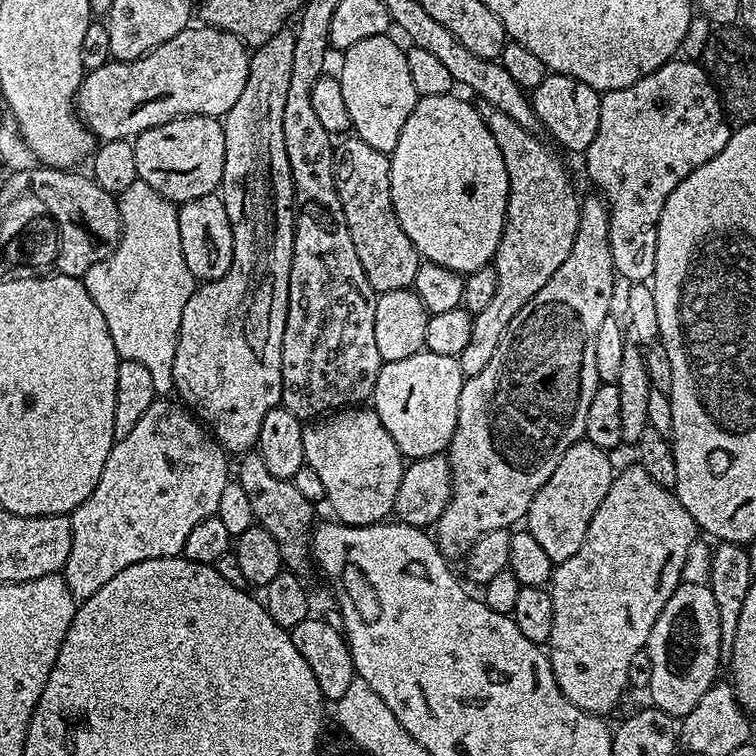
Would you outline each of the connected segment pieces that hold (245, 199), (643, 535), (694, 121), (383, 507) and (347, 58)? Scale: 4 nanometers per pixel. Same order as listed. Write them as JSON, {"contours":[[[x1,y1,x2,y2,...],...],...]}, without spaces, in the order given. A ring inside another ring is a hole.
{"contours":[[[282,30,270,42,266,42,261,48,255,49,248,58,248,73,246,74,246,87,242,90,242,95,234,106,222,118,224,126,224,137,226,138,226,162,224,163,224,173,222,183,218,189,224,204,228,209,234,210,234,254,230,262,230,270,217,280,210,280,201,283,196,291,192,293,190,302,186,302,186,310,182,310,182,326,180,327,180,337,178,346,174,354,174,366,172,367,172,382,175,391,180,391,179,399,207,427,210,429,216,441,219,442,225,453,247,454,257,447,262,430,262,418,270,414,280,404,282,394,282,338,286,330,286,310,288,309,288,287,290,286,290,262,292,261,292,247,294,246,294,234,296,233,296,191,292,185,292,171,290,170,290,158,286,154,286,142,280,135,280,112,286,110,286,94,290,91,290,70,294,70,294,44,296,37,291,31],[248,140,276,140,273,148,248,148]],[[632,462,629,468,624,468,621,472,619,469,613,475,610,490,606,490,606,498,602,498,602,506,598,506,598,510,594,510,594,518,590,518,590,526,586,530,586,538,582,542,578,554,570,554,570,558,559,561,553,567,550,581,552,605,554,606,554,626,550,630,546,651,548,661,552,663,554,678,562,690,562,694,566,698,570,698,570,702,574,702,574,706,587,712,608,714,608,711,623,698,624,687,628,684,628,671,632,668,632,659,639,652,641,655,647,649,650,630,654,626,654,622,658,622,658,614,662,614,670,594,674,594,674,590,682,582,683,576,680,575,684,572,684,563,688,560,688,551,692,548,692,539,695,536,698,536,698,529,694,518,690,518,686,506,682,506,675,491,658,486,658,482,654,482,654,478,650,478,650,474,646,474,646,470,642,470,640,463]],[[685,58,667,60,658,70,646,78,626,86,622,90,605,92,600,97,598,134,583,153,584,168,596,183,595,191,603,196,610,214,610,250,612,266,617,277,625,276,628,282,648,282,654,274,654,258,658,254,658,218,662,218,662,206,666,198,674,194,678,182,682,182,698,166,710,162,714,154,726,146,733,129,724,114,724,106,716,85,708,79,708,73,697,61]],[[341,409,305,425,303,452,307,467,317,471,322,479,327,503,330,502,341,523,377,524,393,513,406,464,375,409]],[[385,34,362,38,362,42,354,42,354,46,343,49,344,61,338,71,346,110,350,110,352,119,351,131,366,142,366,146,389,154,398,146,398,134,402,134,402,126,406,126,406,118,410,118,418,99,410,78,408,53,390,37]]]}

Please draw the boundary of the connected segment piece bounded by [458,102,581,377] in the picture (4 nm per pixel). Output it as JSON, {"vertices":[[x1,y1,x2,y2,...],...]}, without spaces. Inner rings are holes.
{"vertices":[[480,102,476,109,490,134,494,134,498,150,502,150,508,175,508,205,494,261,494,298,490,298,486,310,475,313,470,342,466,342,466,350,462,350,458,358,465,377,478,374,478,370,494,358,505,322,514,318,514,314,518,314,518,310,522,310,522,306,526,306,526,302,530,302,530,298,534,298,534,294,538,294,538,290,554,278,554,270,570,258,570,250,578,234,581,202,563,162,540,142,535,131,518,125,497,106]]}

